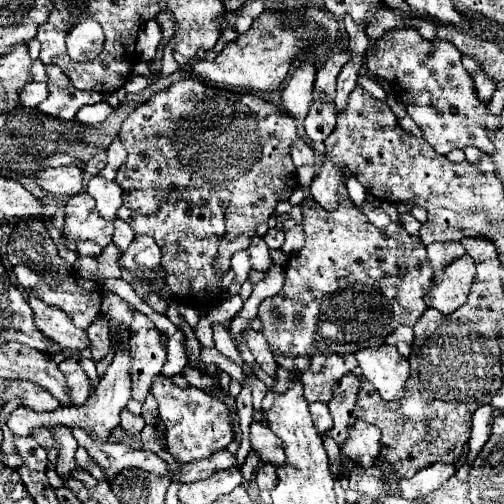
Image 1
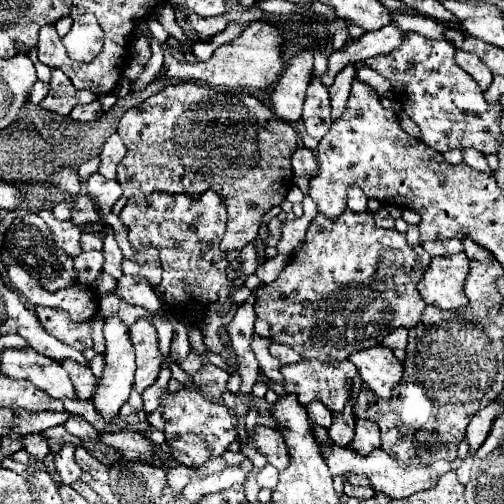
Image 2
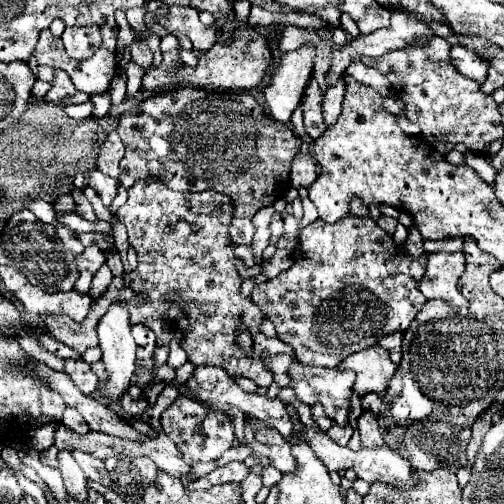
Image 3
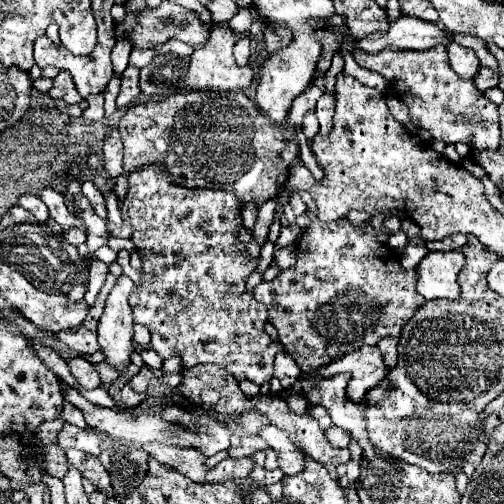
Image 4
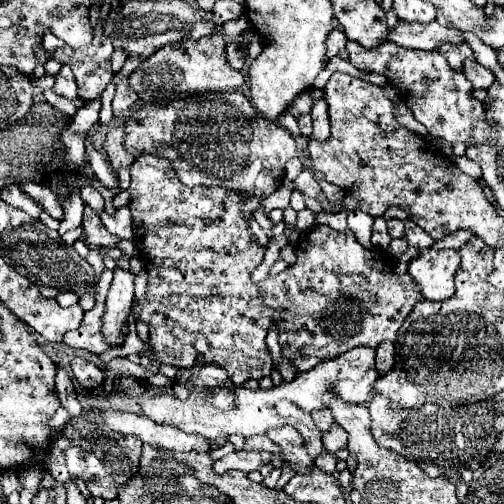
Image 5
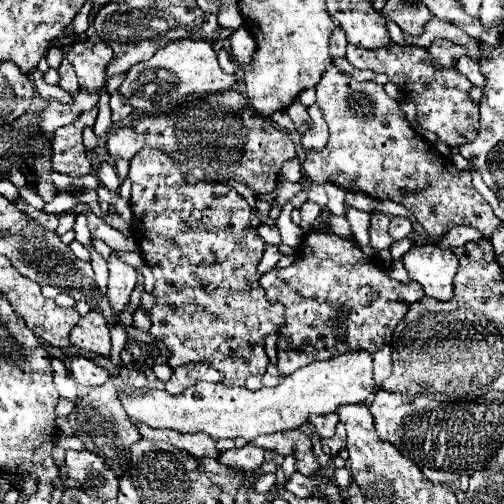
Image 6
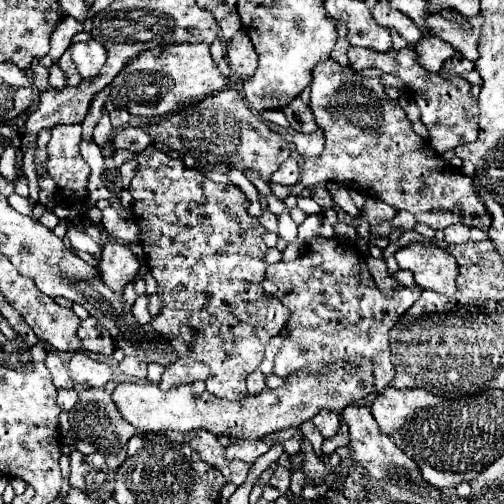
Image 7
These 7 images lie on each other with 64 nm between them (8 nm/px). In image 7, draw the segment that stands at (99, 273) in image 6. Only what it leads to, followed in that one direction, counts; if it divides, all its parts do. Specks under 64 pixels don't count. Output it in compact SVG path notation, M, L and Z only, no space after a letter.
M70 226L68 228L68 238L70 238L70 244L74 248L84 250L84 252L90 252L96 258L96 270L100 272L100 252L102 252L102 248L98 244L94 244L92 238L86 232L80 232L76 226Z

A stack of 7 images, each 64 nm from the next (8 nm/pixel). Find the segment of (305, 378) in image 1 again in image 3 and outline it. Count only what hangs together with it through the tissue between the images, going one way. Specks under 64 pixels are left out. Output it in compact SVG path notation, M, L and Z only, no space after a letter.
M294 362L288 370L288 376L292 378L290 388L294 390L296 398L302 404L316 404L320 402L326 410L326 414L340 426L348 424L348 414L350 414L350 394L352 394L352 384L356 374L352 370L342 370L342 368L322 368L322 366L306 366L300 362Z

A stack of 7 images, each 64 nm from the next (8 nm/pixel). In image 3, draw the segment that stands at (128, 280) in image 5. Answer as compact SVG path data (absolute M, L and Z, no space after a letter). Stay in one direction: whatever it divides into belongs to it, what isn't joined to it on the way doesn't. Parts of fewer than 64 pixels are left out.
M120 300L112 302L108 312L100 318L100 322L98 322L98 338L100 338L102 362L106 364L106 372L108 372L108 380L100 388L102 398L98 402L104 404L106 408L110 408L112 404L118 404L122 400L122 396L128 392L128 386L130 386L134 370L136 370L136 364L134 364L136 362L136 344L134 344L132 332L130 332L128 310L124 308L124 304Z

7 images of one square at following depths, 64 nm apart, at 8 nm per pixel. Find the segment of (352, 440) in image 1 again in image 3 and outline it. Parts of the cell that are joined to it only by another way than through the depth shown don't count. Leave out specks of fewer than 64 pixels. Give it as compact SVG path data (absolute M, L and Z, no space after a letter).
M364 412L358 418L358 430L360 430L360 438L362 438L362 446L364 448L376 448L376 446L384 444L378 420L370 412Z

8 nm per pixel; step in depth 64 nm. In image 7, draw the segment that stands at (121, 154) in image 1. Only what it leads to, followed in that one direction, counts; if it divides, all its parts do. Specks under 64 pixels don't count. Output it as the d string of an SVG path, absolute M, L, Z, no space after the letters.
M126 126L122 128L120 132L114 132L112 136L112 152L118 152L118 150L128 150L128 152L142 152L144 148L148 148L152 144L150 136L142 130L142 128L132 128L132 126Z

